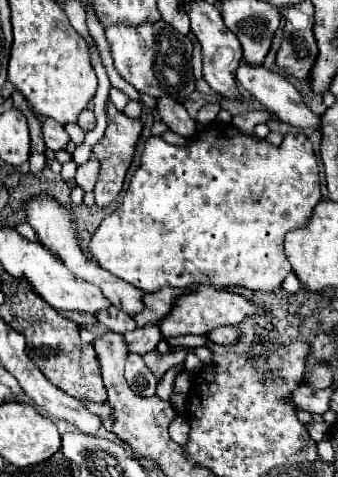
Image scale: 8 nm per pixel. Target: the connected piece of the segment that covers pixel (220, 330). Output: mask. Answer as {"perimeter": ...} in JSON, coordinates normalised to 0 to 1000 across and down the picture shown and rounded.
{"perimeter":[[[639,686],[639,694],[615,694],[609,702],[627,719],[651,719],[651,723],[675,723],[704,706],[704,694],[692,686]]]}

